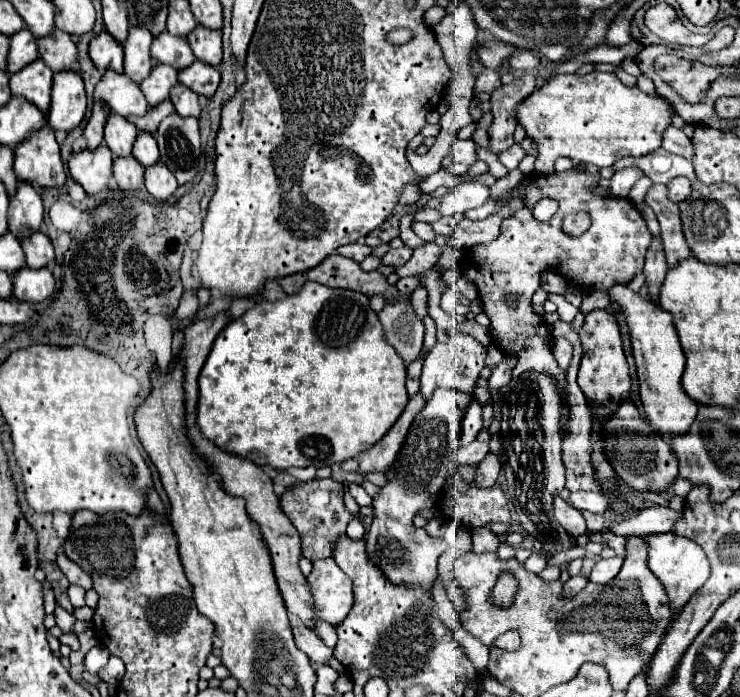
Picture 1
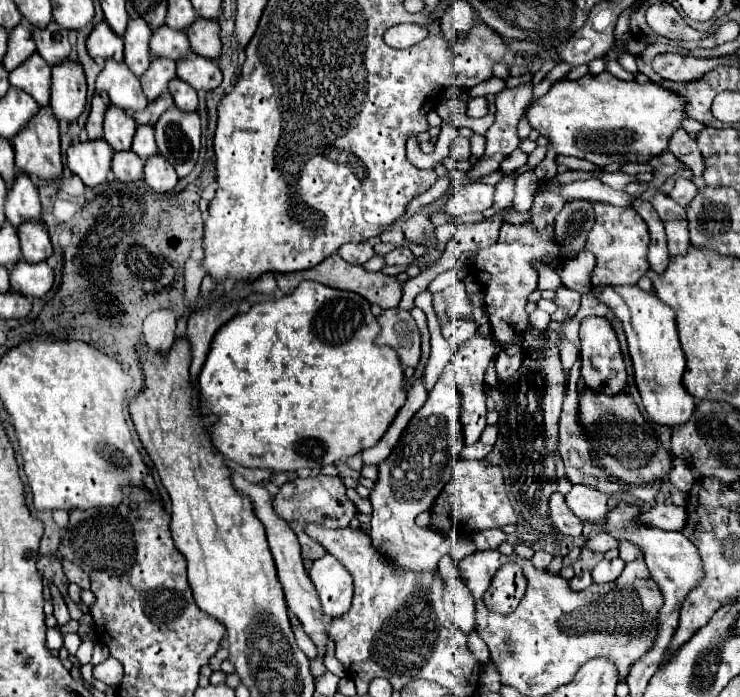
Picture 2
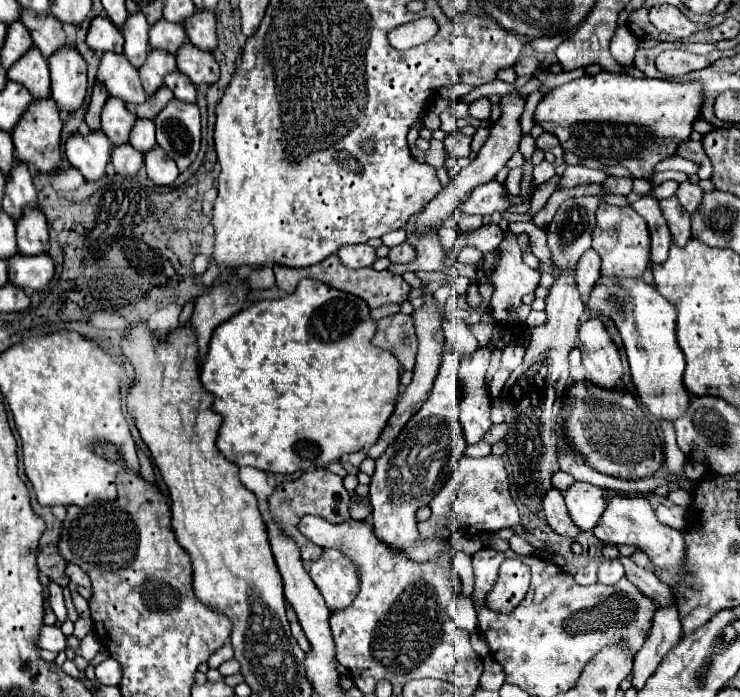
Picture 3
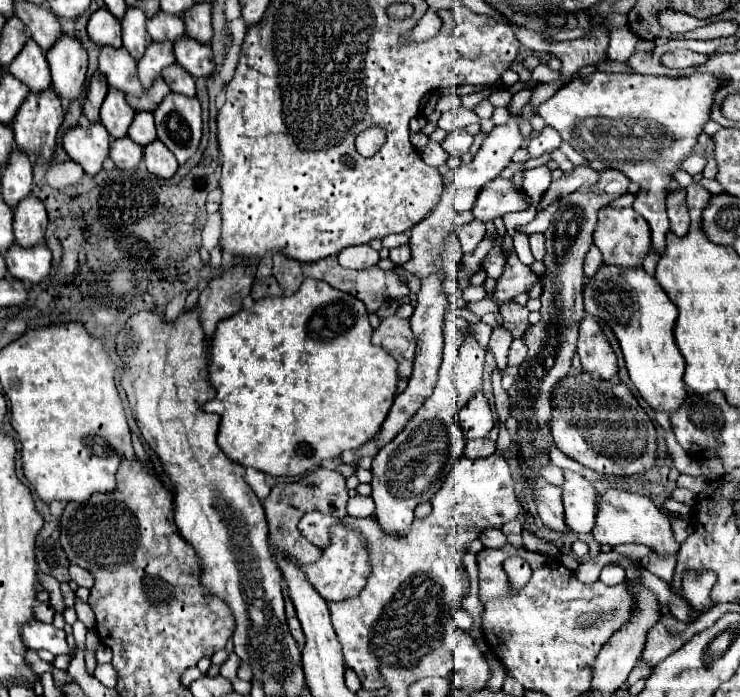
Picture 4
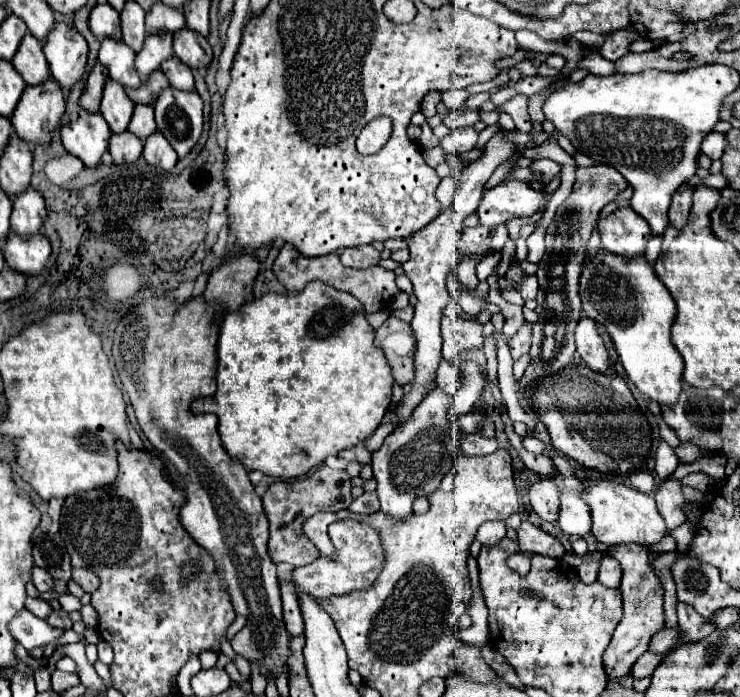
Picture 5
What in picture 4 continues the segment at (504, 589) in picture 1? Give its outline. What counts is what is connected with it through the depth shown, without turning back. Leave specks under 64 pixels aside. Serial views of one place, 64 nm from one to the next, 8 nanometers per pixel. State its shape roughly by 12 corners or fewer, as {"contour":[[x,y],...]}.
{"contour":[[518,556],[504,562],[512,592],[530,580],[530,566]]}

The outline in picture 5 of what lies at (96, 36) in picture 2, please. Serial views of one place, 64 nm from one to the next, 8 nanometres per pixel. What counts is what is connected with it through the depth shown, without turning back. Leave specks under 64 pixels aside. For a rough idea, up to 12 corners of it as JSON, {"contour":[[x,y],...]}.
{"contour":[[108,4],[90,12],[90,32],[120,40],[120,16]]}

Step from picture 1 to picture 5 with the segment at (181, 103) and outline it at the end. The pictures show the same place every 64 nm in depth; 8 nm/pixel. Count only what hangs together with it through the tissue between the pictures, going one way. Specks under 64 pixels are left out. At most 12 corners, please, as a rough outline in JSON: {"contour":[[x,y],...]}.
{"contour":[[174,56],[160,70],[172,88],[192,92],[192,70]]}

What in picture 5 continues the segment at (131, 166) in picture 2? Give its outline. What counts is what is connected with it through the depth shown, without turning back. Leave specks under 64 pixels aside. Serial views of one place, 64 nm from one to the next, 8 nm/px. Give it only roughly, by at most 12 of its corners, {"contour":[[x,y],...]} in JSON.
{"contour":[[112,134],[108,150],[116,164],[142,156],[142,140]]}

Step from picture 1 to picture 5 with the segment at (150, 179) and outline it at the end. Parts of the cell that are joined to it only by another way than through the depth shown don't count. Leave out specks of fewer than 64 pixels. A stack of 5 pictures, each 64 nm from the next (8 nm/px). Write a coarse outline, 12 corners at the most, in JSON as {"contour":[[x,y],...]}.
{"contour":[[160,136],[144,142],[144,160],[170,172],[178,156]]}

